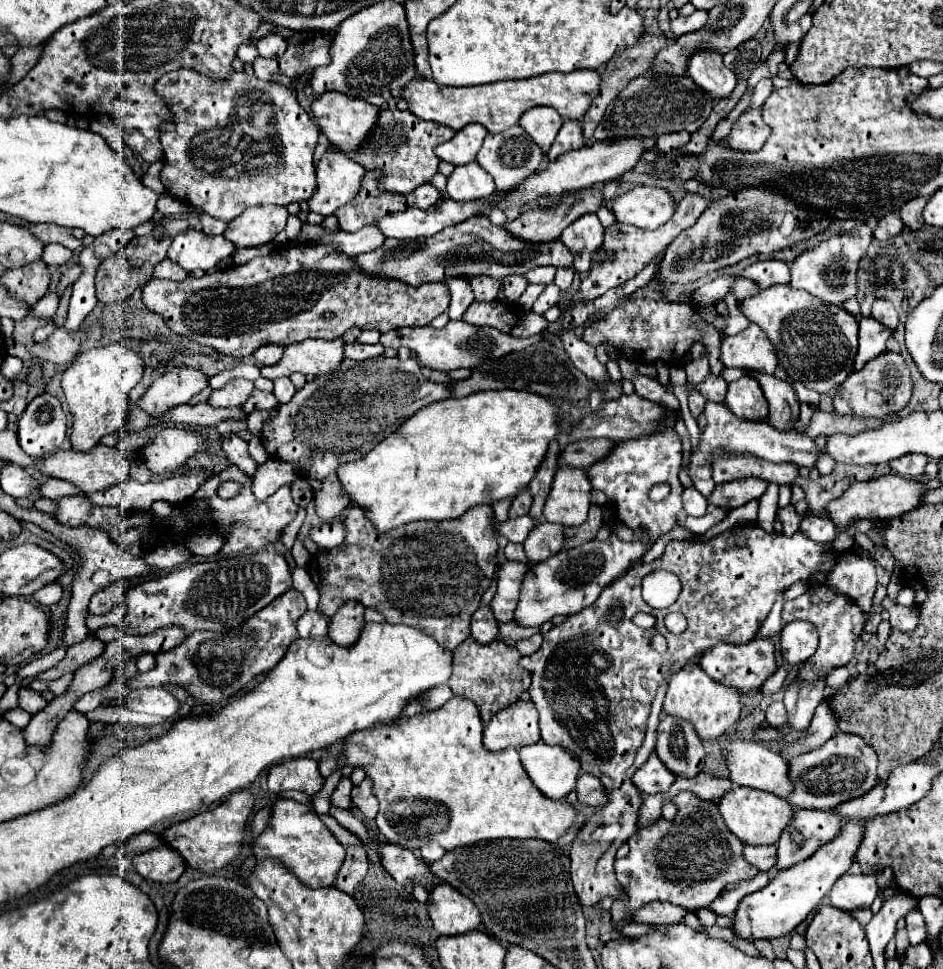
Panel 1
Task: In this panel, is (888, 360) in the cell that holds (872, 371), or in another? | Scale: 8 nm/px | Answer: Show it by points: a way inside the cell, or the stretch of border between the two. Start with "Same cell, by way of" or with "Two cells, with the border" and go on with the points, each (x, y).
Same cell, by way of (880, 366)

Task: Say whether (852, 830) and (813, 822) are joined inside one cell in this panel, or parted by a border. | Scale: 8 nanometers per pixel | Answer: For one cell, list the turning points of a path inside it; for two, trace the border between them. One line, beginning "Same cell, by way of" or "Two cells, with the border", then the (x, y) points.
Two cells, with the border (776, 869), (792, 867), (792, 865), (797, 865), (811, 857), (818, 850), (818, 847), (836, 837), (842, 828), (843, 820)

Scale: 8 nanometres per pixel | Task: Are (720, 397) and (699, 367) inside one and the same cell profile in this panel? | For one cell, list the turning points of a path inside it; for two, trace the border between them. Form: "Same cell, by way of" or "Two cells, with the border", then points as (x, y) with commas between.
Two cells, with the border (688, 382), (692, 382), (694, 385), (697, 385), (698, 383), (701, 383), (709, 375), (710, 372)

